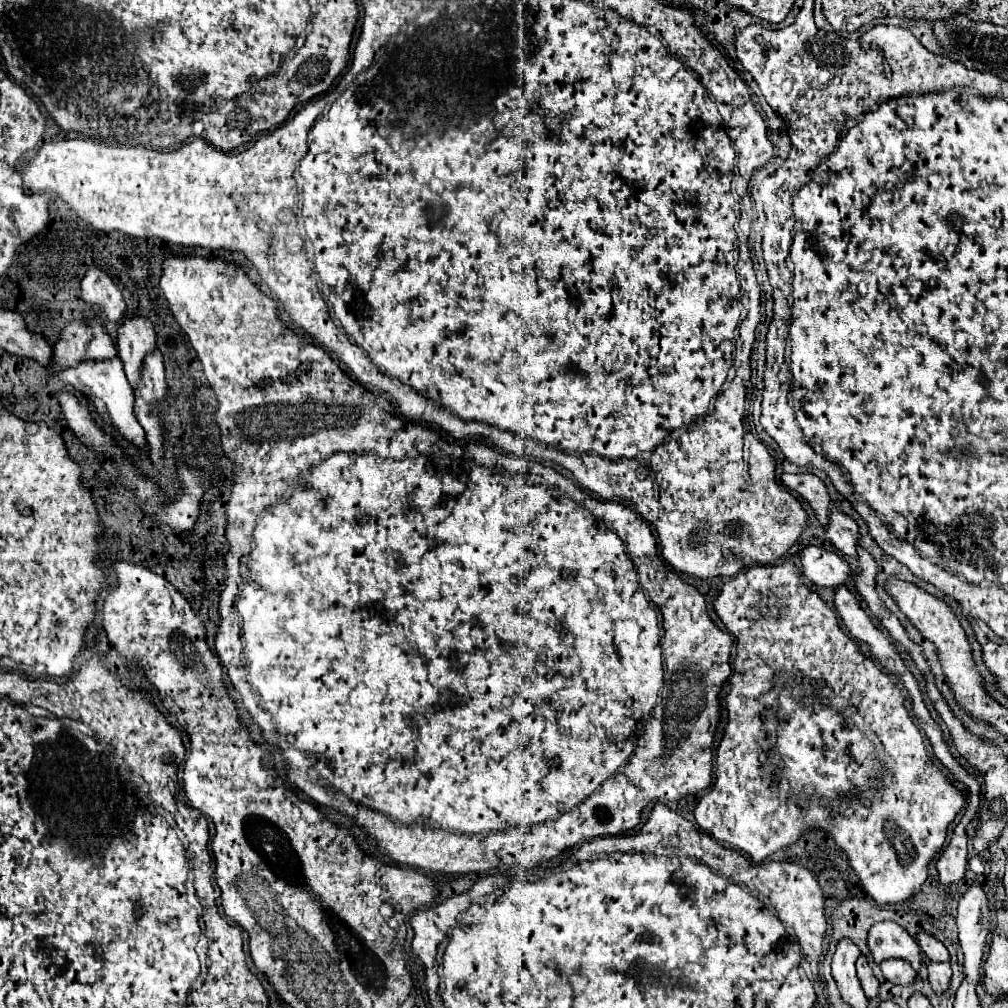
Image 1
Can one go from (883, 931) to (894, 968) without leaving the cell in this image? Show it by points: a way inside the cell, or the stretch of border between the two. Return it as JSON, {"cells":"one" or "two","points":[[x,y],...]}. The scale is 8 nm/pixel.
{"cells":"two","points":[[879,964],[880,962],[886,961],[890,958],[903,958],[910,962],[910,964],[914,967],[914,970],[917,971]]}

